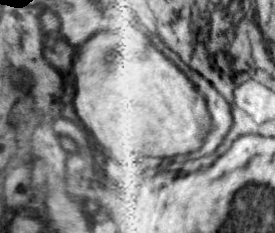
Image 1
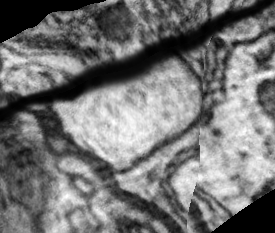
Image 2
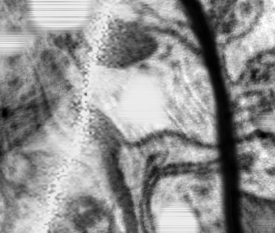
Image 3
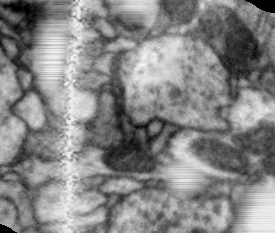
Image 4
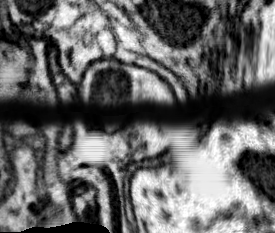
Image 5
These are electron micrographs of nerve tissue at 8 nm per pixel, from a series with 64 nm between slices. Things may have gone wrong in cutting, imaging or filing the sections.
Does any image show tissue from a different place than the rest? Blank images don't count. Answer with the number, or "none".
4

